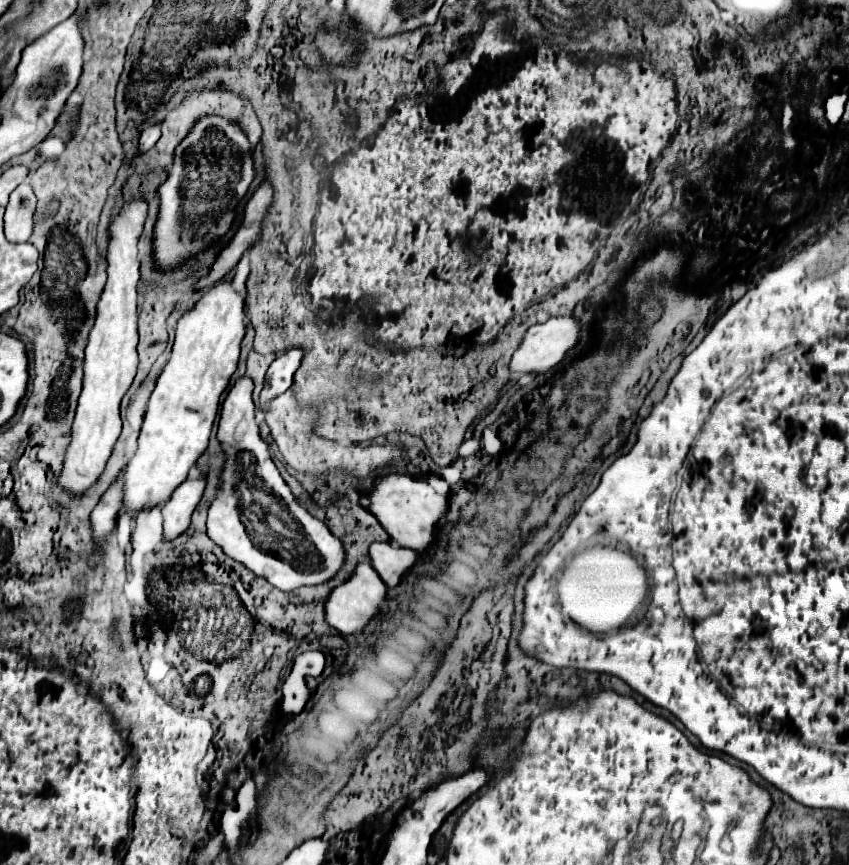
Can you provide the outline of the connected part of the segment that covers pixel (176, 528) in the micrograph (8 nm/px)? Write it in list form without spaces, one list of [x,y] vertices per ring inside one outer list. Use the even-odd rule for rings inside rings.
[[[203,476],[195,480],[185,480],[171,496],[169,504],[163,508],[163,540],[175,540],[181,536],[191,522],[191,514],[197,508],[205,488]]]

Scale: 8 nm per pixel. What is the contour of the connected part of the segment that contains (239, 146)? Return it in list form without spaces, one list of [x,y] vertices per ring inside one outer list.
[[[203,114],[191,128],[175,150],[173,166],[167,172],[167,180],[159,186],[159,210],[153,226],[151,240],[151,260],[157,272],[173,272],[177,266],[187,264],[191,258],[209,250],[217,240],[221,240],[233,226],[237,218],[237,208],[241,206],[251,182],[255,180],[255,164],[251,156],[251,142],[239,122],[225,116]]]

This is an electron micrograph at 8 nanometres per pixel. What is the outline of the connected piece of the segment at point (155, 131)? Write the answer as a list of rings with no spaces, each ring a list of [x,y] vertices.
[[[151,124],[147,128],[141,130],[141,136],[139,136],[139,152],[147,152],[149,148],[155,146],[155,142],[159,140],[161,136],[161,126],[159,124]]]

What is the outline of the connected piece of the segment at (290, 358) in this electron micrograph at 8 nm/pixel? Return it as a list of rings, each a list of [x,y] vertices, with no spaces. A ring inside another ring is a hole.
[[[297,346],[273,360],[265,376],[265,386],[261,392],[261,406],[265,406],[269,400],[283,394],[293,384],[293,374],[297,372],[297,366],[301,366],[301,354],[305,354],[305,350]]]

